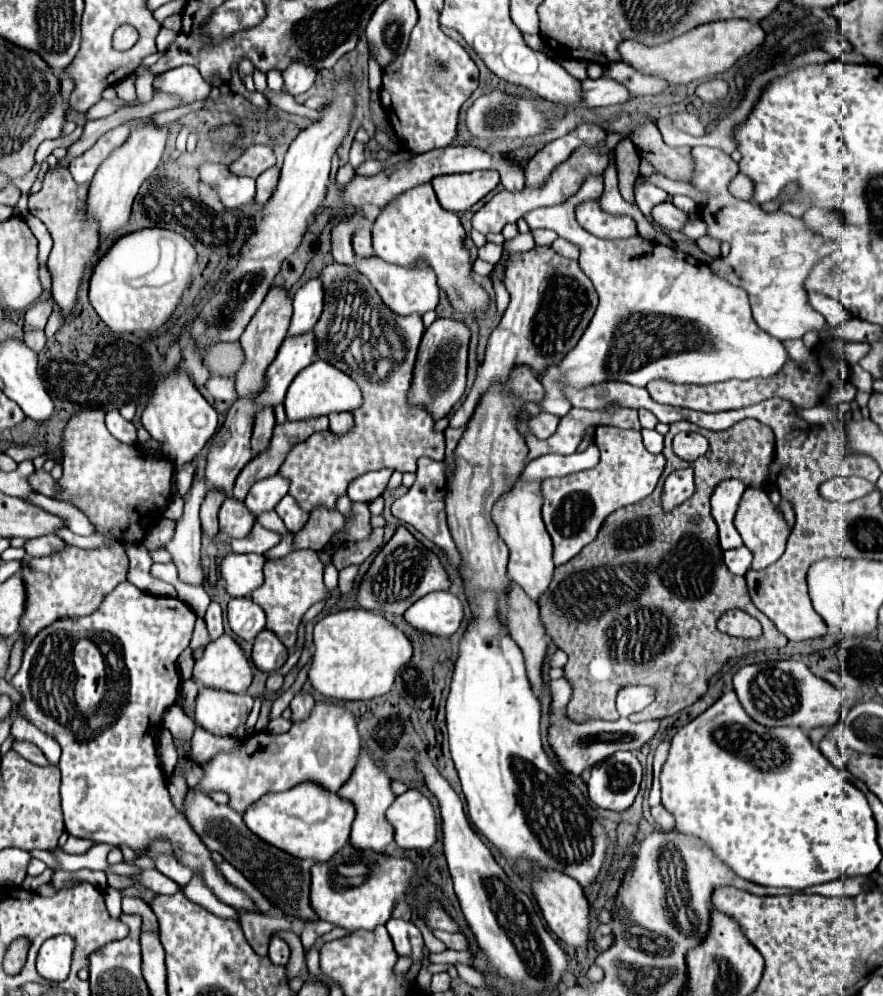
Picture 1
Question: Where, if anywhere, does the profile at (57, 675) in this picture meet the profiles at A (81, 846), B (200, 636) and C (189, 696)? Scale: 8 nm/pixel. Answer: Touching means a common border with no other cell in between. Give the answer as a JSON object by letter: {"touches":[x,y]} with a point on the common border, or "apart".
{"A":{"touches":[83,838]},"B":{"touches":[192,631]},"C":{"touches":[178,691]}}

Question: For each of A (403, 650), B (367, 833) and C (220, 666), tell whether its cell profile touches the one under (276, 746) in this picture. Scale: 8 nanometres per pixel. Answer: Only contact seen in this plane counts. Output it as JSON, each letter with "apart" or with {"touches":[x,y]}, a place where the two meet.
{"A":{"touches":[335,701]},"B":{"touches":[352,772]},"C":"apart"}

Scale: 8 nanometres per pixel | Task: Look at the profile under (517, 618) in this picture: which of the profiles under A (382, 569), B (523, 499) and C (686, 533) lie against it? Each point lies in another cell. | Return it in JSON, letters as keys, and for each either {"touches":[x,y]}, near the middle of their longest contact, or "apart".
{"A":"apart","B":{"touches":[524,591]},"C":{"touches":[542,623]}}

